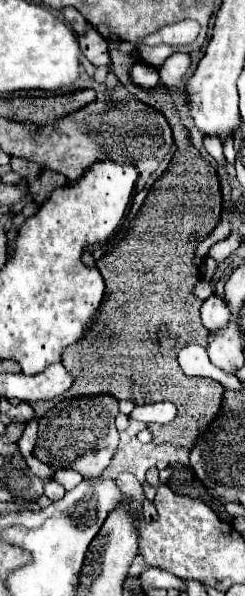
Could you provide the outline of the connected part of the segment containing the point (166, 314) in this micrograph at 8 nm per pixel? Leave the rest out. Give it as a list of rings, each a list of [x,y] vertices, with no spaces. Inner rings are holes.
[[[115,43],[109,45],[111,71],[139,101],[159,109],[167,117],[177,151],[162,178],[155,181],[141,211],[131,221],[127,237],[111,253],[97,261],[97,269],[107,285],[105,299],[85,337],[77,345],[63,351],[61,363],[73,373],[75,379],[73,389],[69,389],[69,397],[111,395],[117,400],[131,400],[135,405],[171,401],[177,407],[177,419],[167,425],[149,423],[153,441],[193,449],[195,441],[217,417],[225,389],[217,381],[185,375],[175,355],[161,355],[157,351],[155,327],[159,319],[167,319],[169,327],[179,335],[177,347],[191,343],[202,346],[202,335],[209,335],[199,319],[199,307],[203,301],[193,295],[193,285],[201,279],[201,275],[197,275],[199,265],[195,265],[195,249],[215,229],[221,217],[221,189],[215,167],[193,147],[171,93],[165,87],[145,89],[135,85],[129,75],[135,61],[129,53],[121,53],[115,47]],[[171,241],[177,241],[171,245],[177,249],[177,255],[155,259],[167,251]],[[153,281],[157,287],[153,287]]]

